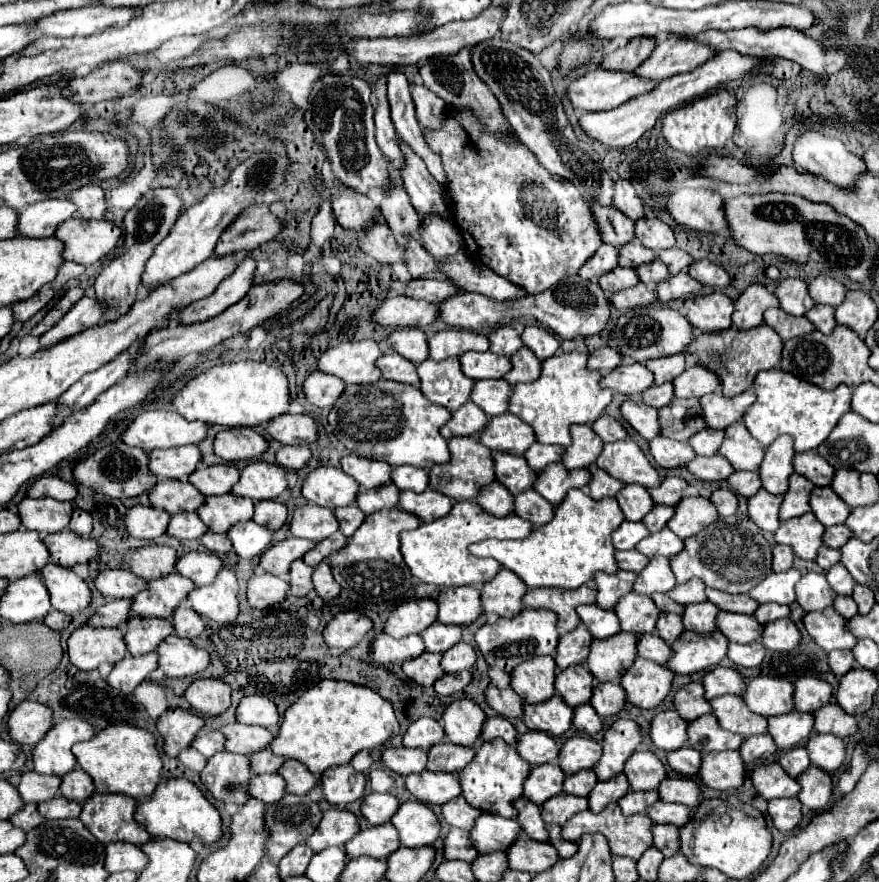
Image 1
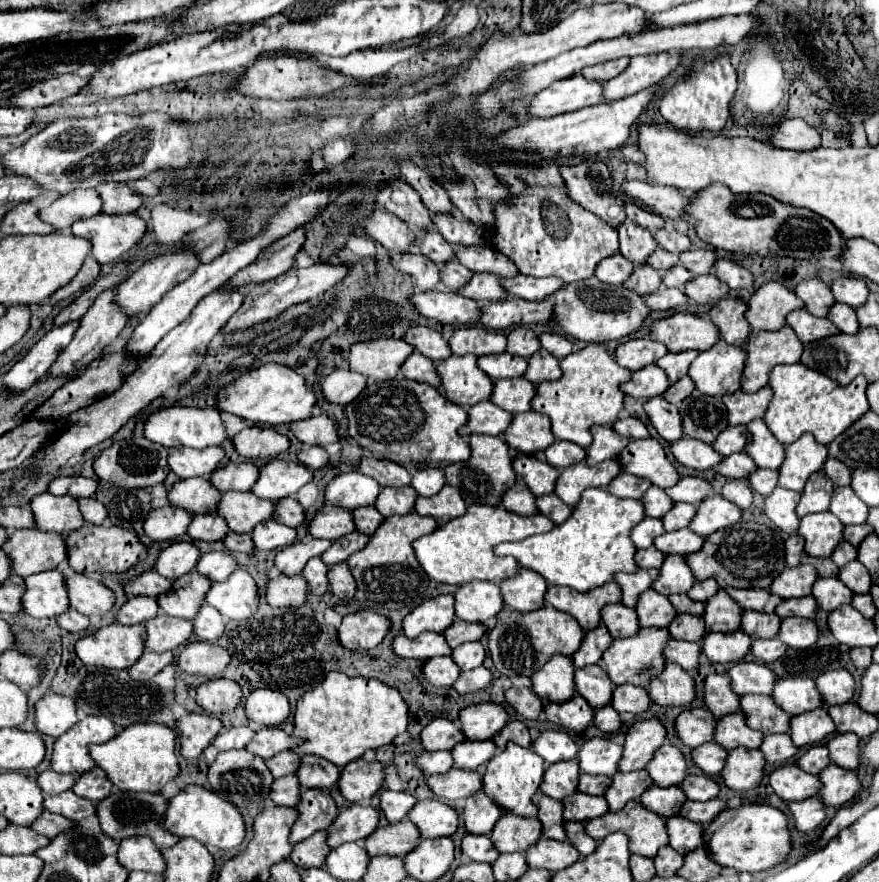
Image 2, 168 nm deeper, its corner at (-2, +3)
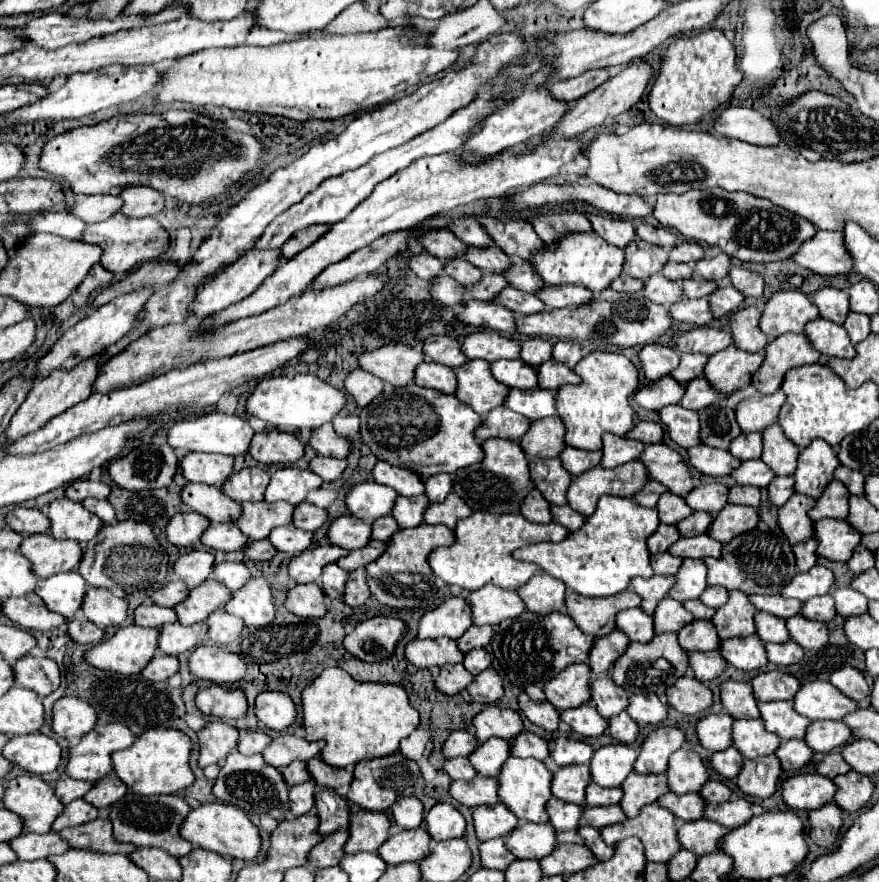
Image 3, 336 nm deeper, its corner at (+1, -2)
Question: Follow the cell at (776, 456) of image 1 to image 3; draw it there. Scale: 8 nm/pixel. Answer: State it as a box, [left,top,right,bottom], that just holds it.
[795,439,841,499]

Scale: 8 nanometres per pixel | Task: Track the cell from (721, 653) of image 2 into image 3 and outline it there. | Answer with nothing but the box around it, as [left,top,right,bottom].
[719,635,769,671]

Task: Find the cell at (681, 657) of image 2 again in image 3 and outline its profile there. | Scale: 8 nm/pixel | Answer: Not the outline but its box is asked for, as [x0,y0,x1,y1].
[689,651,727,683]

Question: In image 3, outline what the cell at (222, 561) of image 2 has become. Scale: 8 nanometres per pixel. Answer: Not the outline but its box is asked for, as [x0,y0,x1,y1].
[213,563,251,591]

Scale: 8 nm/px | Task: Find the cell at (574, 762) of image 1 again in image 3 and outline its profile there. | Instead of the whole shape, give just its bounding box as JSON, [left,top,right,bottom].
[591,743,637,787]

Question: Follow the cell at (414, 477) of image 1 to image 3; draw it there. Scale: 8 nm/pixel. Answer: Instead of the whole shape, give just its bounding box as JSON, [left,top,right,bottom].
[423,473,453,503]

